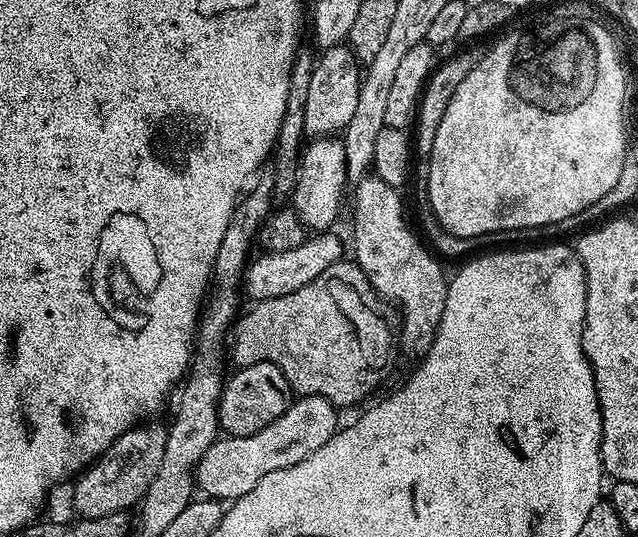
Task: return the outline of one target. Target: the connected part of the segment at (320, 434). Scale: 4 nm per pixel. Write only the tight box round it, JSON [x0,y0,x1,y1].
[195,394,337,500]

